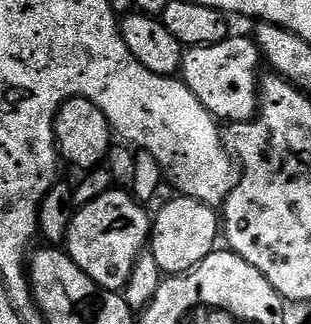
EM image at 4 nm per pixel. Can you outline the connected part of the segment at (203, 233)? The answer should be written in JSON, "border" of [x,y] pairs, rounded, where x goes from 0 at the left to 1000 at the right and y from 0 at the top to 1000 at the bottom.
{"border":[[[559,608],[550,627],[534,627],[498,660],[489,676],[489,735],[476,750],[476,772],[502,793],[514,830],[547,855],[595,849],[643,818],[656,793],[678,787],[695,772],[698,744],[707,738],[707,664],[678,630],[646,627],[640,614],[601,614],[595,608]]]}

